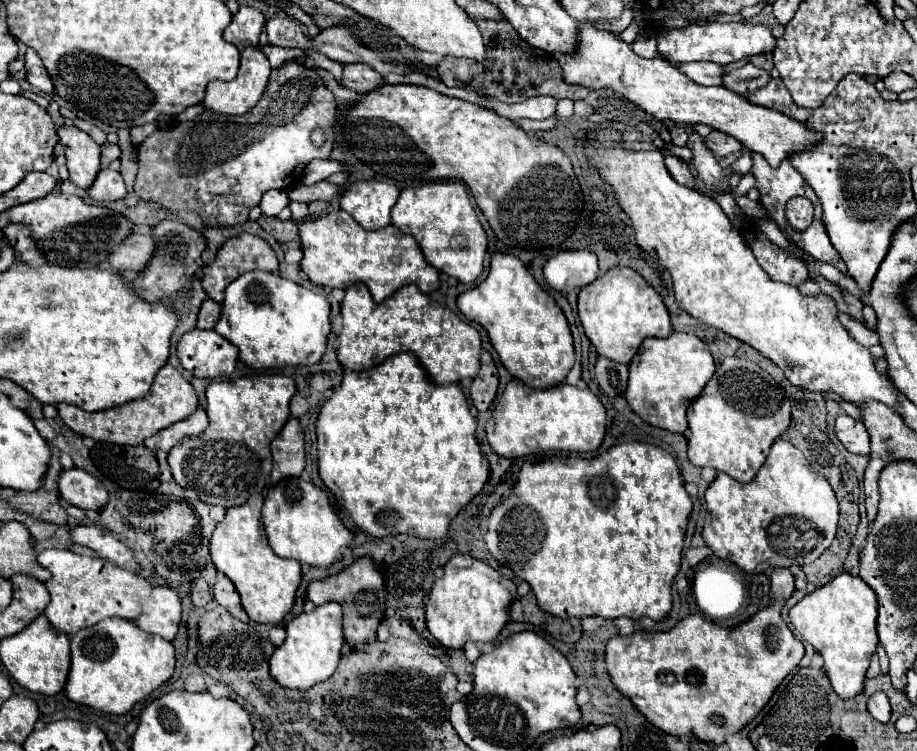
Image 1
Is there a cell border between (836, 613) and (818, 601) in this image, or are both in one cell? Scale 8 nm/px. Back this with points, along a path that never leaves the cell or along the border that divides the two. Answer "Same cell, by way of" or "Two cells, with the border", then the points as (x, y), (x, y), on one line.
Same cell, by way of (827, 607)

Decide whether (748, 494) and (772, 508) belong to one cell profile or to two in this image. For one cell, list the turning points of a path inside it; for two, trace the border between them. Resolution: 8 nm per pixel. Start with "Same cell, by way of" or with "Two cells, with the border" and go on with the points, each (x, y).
Same cell, by way of (760, 497)

